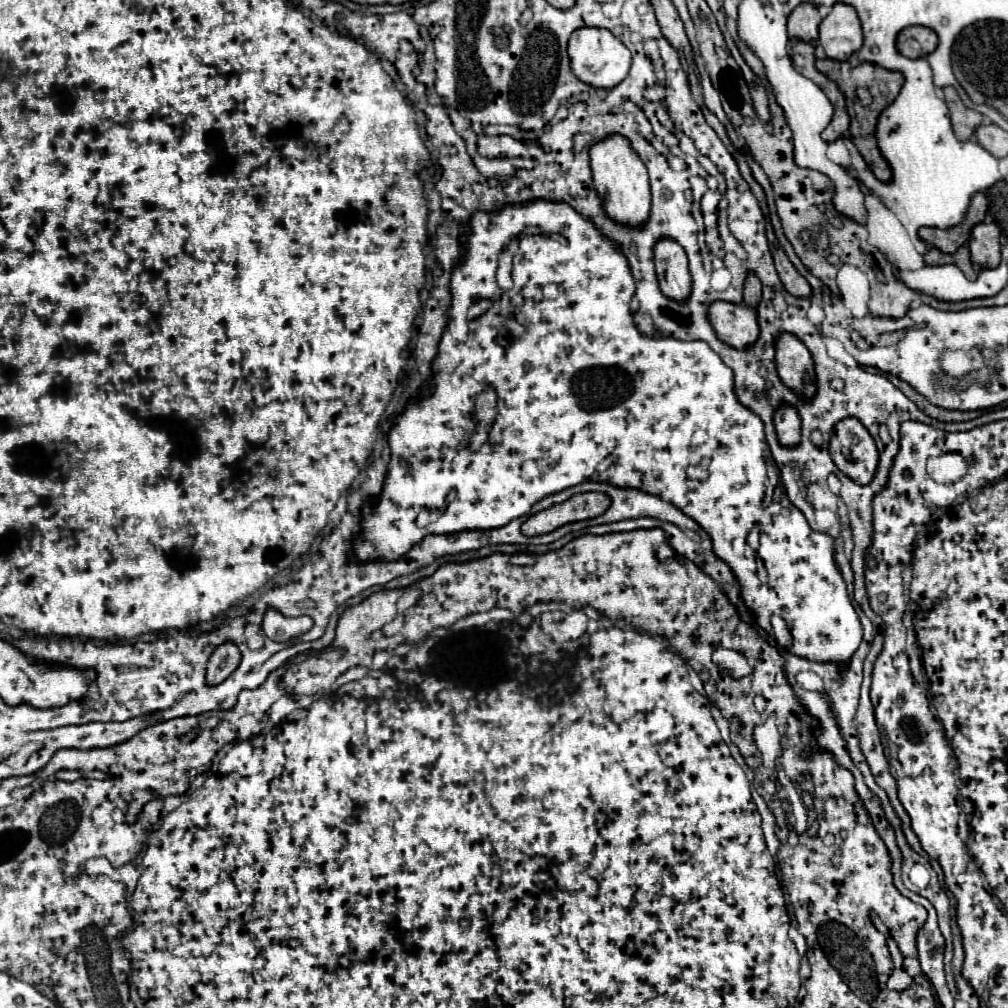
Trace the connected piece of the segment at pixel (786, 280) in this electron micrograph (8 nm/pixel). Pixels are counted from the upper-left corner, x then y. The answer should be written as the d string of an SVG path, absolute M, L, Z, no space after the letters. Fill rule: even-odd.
M772 247L772 257L774 257L774 265L776 271L780 275L780 281L784 283L784 289L794 295L794 297L810 297L812 295L812 287L810 283L794 269L794 265L788 261L786 253L782 247Z

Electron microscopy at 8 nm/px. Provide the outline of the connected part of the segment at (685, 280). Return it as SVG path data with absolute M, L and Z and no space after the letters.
M660 239L654 247L654 263L660 291L672 301L686 301L690 297L692 277L684 249L672 239Z

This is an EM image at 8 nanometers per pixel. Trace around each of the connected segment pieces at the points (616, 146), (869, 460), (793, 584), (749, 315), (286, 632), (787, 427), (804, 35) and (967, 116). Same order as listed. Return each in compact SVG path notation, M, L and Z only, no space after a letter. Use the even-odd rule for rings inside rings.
M614 135L598 141L590 147L590 161L594 173L594 187L602 197L606 215L626 227L642 227L650 215L650 185L646 165L640 161L638 153L630 147L628 139Z
M854 417L836 423L830 439L830 455L836 467L858 485L868 485L878 467L874 439Z
M530 201L524 205L508 205L502 211L496 213L474 213L474 217L470 219L470 233L462 237L462 243L466 245L466 253L464 253L464 261L454 269L452 273L452 281L450 281L450 289L452 289L452 307L450 307L450 321L448 327L442 335L440 341L440 351L438 357L434 359L434 393L430 397L424 397L420 403L416 403L414 407L406 407L406 411L402 415L398 415L394 427L388 433L388 445L392 451L392 459L390 459L390 467L388 467L388 477L384 481L384 489L382 489L382 497L378 499L376 507L374 505L364 505L362 509L362 533L358 537L358 541L354 541L354 555L360 561L370 561L370 559L398 559L404 557L412 545L416 545L424 535L428 533L458 533L464 529L496 529L496 527L504 527L506 523L510 523L512 519L518 519L522 515L526 515L530 511L530 507L538 501L542 501L548 495L560 493L568 487L574 487L586 479L590 479L590 473L596 471L596 481L604 481L604 483L612 483L614 487L620 489L638 489L642 493L650 493L656 497L662 497L662 501L670 501L672 505L678 505L678 509L682 509L682 513L686 513L688 517L694 517L694 521L698 521L698 525L702 525L702 529L706 529L706 533L710 533L710 539L714 543L714 553L726 561L736 579L742 585L742 597L748 605L748 609L756 615L758 625L770 633L770 617L774 613L778 613L782 619L788 623L788 629L792 633L792 647L790 653L798 655L798 657L806 657L810 661L834 661L834 663L848 663L850 657L854 655L854 651L858 649L858 645L862 643L862 625L860 619L850 603L848 591L846 591L846 583L842 579L840 567L834 559L834 539L830 535L822 535L816 533L814 529L810 529L810 525L806 523L804 515L788 501L786 495L780 497L780 501L774 501L774 487L768 481L766 475L766 457L768 457L768 445L764 439L764 425L760 421L760 417L756 413L752 413L750 409L746 409L744 405L740 405L740 401L736 399L734 393L734 379L730 373L730 367L726 367L722 363L722 359L710 349L710 345L706 345L704 341L682 341L682 339L674 339L674 337L644 337L632 319L632 311L630 311L630 299L634 297L634 279L628 267L626 257L620 255L618 247L608 241L606 237L602 237L598 233L598 229L594 227L592 221L584 219L580 213L576 213L568 203L554 203L554 201ZM526 223L538 225L538 227L548 227L548 233L558 233L566 239L566 243L558 243L548 235L524 235L522 229ZM512 239L520 239L518 241L518 251L514 255L514 287L510 289L510 303L516 309L515 317L518 323L522 323L526 327L526 333L522 337L518 337L516 341L512 341L510 345L504 345L504 339L500 337L500 315L494 315L494 311L488 311L486 315L468 321L466 319L466 311L470 309L470 305L478 303L480 299L498 299L498 285L496 285L496 267L498 267L498 257L502 255L502 249L506 245L510 245ZM554 283L558 287L558 297L556 299L544 299L542 295L542 287ZM494 387L496 395L498 395L498 419L494 421L494 431L488 437L488 441L482 445L482 451L472 451L470 449L470 431L474 431L476 425L476 417L474 417L474 397L486 389ZM696 429L704 429L708 433L708 439L704 445L700 445L696 451L690 451L690 437ZM706 461L708 463L708 479L694 479L686 475L688 467L694 467L698 463ZM446 505L446 529L444 531L430 531L430 529L420 529L416 525L416 517L422 509L442 509ZM752 527L760 529L760 547L754 551L748 543L746 537L750 533Z
M749 273L744 284L744 303L734 305L716 301L710 305L710 321L718 339L734 349L748 349L758 339L756 307L762 297L762 285L754 273Z
M268 609L262 621L264 633L272 641L282 641L282 643L298 637L298 633L306 633L310 627L312 627L310 619L308 621L306 619L286 619L274 609Z
M782 405L774 413L774 425L782 447L796 447L800 443L800 417L794 407Z
M802 3L788 17L788 35L792 39L802 39L806 43L814 43L818 39L820 21L822 21L822 17L818 13L818 7L812 3Z
M946 87L944 89L946 93L946 105L950 109L950 117L952 117L952 127L954 127L954 133L960 141L966 141L970 139L970 135L976 131L976 127L984 121L984 117L978 113L978 111L972 111L968 109L962 99L958 97L956 89L954 87Z

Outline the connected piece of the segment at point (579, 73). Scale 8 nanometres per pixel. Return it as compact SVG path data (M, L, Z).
M584 27L584 29L574 31L570 37L570 43L568 43L568 55L570 55L570 63L572 63L572 73L582 83L588 83L594 89L616 87L628 75L630 65L632 65L630 51L608 29Z

